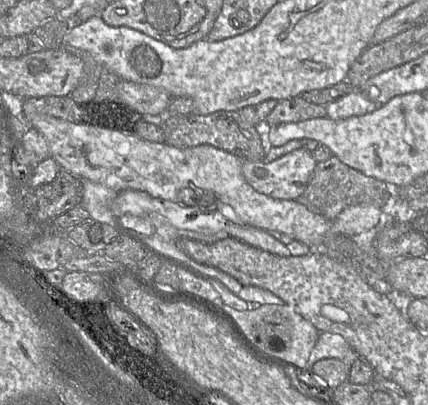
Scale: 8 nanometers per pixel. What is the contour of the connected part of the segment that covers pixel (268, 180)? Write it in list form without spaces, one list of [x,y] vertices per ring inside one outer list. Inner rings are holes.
[[[296,149],[269,163],[243,161],[242,173],[257,192],[274,199],[296,200],[305,191],[316,163],[311,152]]]

